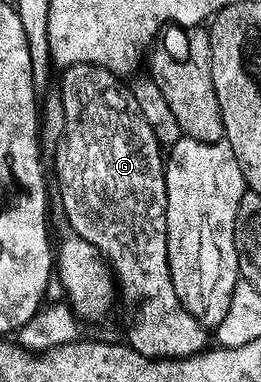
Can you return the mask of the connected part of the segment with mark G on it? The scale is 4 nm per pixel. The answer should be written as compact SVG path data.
M78 63L66 68L62 75L57 94L65 107L67 135L66 142L59 147L53 178L59 182L59 203L71 226L68 228L98 249L114 272L117 295L124 303L127 346L150 359L183 359L186 355L197 355L208 346L209 331L180 305L173 289L167 260L167 186L161 145L157 137L153 137L153 129L149 129L149 121L145 121L135 96L126 86L122 87L119 84L122 82L106 67Z

